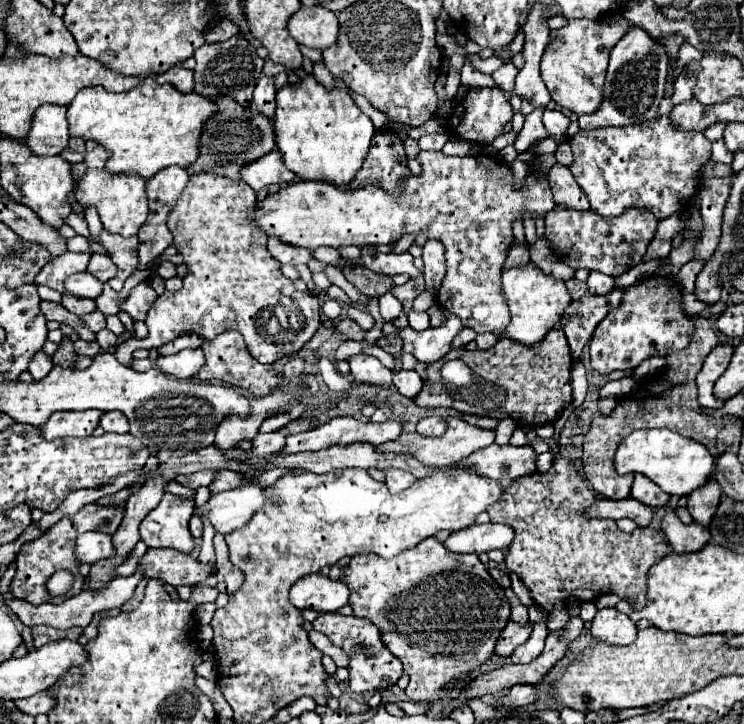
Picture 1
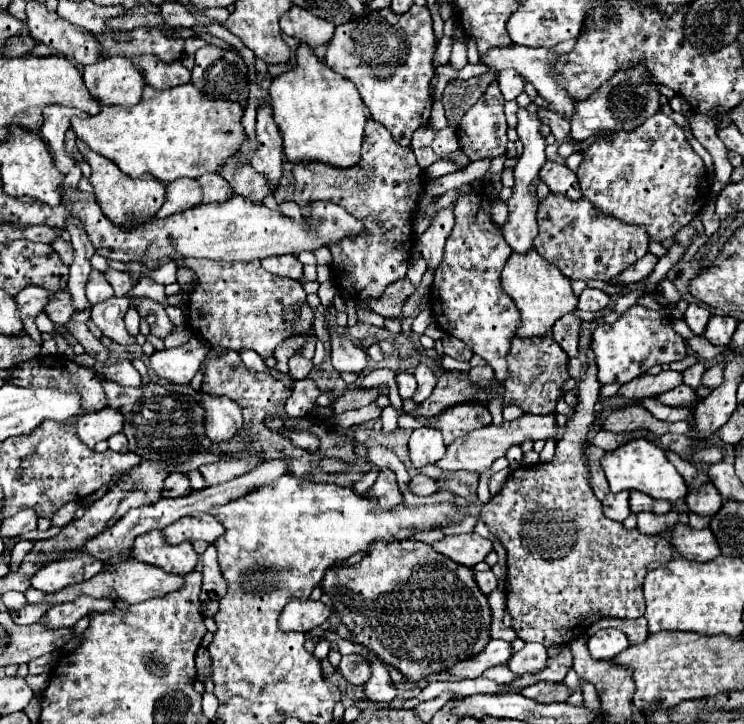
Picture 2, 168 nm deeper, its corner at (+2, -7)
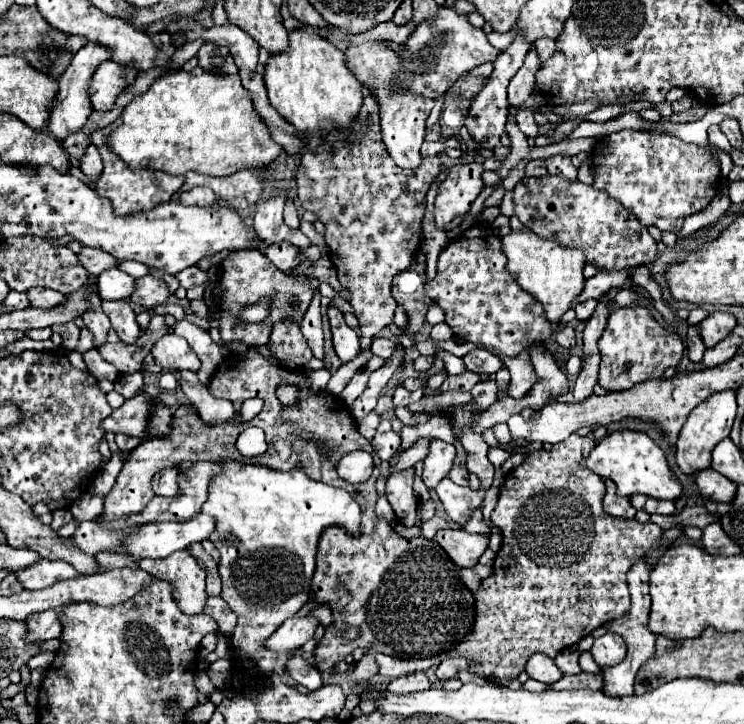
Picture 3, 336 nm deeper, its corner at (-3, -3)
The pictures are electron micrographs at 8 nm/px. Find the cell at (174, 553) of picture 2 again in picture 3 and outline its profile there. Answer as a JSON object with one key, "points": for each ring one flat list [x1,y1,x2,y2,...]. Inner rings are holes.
{"points":[[177,551,165,559,145,559,139,567,155,579,167,581,173,587,173,599,185,615,203,613,205,593,205,569,187,553]]}

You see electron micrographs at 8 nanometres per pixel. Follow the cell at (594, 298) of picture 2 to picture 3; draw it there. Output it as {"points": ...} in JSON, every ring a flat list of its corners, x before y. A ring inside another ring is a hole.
{"points":[[589,299,589,301,579,303,579,305,575,307,577,319,579,319,579,321,587,321,587,319,591,317,591,313,593,313,593,309,595,309,595,307,597,307,597,301,595,301,595,299]]}

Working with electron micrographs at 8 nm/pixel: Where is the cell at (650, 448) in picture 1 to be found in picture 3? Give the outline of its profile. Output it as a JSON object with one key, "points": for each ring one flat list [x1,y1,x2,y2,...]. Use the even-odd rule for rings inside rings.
{"points":[[633,429,615,431,603,437,587,457,587,467,603,477,611,479,617,485,617,495,631,497,635,493,655,497,655,499,677,499,681,495,681,483,675,479,673,471,667,465,667,457,659,445,649,439,649,435]]}

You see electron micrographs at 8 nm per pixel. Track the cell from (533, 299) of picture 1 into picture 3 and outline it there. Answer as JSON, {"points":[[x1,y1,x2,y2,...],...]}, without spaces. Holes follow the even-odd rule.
{"points":[[531,229,511,231,503,239,503,253,507,255,509,263,507,269,511,275,517,277,517,283,535,299,541,301,545,315,551,323,559,323,561,315,569,309,571,301,583,291,583,269,585,269,585,255,579,249,563,247,557,241,541,239]]}

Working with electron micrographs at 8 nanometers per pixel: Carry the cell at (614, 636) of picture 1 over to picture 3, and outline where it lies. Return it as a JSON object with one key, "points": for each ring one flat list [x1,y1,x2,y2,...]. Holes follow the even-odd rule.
{"points":[[605,633,605,635,597,637,595,643,593,643,593,649,591,649,591,655,593,655,595,663,601,669,603,667,613,667,619,661,623,661,625,653,627,653,627,645,625,645,623,637,617,635,617,633]]}

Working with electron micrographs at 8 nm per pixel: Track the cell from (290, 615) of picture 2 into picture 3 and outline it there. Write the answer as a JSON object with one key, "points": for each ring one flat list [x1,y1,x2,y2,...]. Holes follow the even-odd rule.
{"points":[[311,615,291,617,265,641,265,647,275,653,289,653,301,649,309,639,313,639,317,625,319,621]]}

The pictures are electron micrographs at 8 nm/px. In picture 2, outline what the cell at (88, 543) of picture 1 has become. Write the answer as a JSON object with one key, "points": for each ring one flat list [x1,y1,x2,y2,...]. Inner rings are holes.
{"points":[[80,553,76,559,60,559,44,565,34,577,32,577,32,587,44,591,44,593,54,593,60,591,68,585,82,583,90,577,94,577,104,565,100,559,96,559,90,553]]}

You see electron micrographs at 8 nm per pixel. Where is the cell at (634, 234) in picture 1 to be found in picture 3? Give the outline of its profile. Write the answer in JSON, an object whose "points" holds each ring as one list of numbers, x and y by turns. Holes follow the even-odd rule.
{"points":[[557,175,523,177,513,189,513,205,515,215,527,229,543,239,585,251,587,261,603,271,649,265,657,257,657,243,639,219,607,193,581,181,567,181]]}

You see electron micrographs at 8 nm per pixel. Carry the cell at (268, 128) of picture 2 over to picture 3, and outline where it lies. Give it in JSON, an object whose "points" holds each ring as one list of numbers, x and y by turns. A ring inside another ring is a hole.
{"points":[[279,193,279,195,265,199,259,205,259,211,255,213,257,239,263,239,267,245,273,245,273,243,283,241,283,239,291,239,293,245,303,249,309,245,309,239,299,229,291,229,283,223,285,201,287,201,287,195]]}

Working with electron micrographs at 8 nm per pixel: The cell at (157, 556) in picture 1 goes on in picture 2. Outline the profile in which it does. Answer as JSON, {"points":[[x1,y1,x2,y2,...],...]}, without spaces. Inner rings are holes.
{"points":[[130,559,128,563,120,563,120,567,116,567,116,571,100,571,98,575,94,575,92,579,84,581,84,583,78,583,78,585,70,585,62,591,56,591,52,593,44,603,38,603,38,605,26,605,24,609,20,611,14,611,14,619,16,623,20,625,30,625,30,623,36,623,40,621,42,613,56,605,56,603,64,603,68,599,76,599,76,595,106,595,108,591,112,591,112,595,116,595,116,599,124,599,128,603,142,603,142,601,148,601,152,597,164,597,166,593,172,593,172,591,178,591,180,587,184,587,184,575,176,575,176,573,168,573,168,571,162,571,160,567,156,565,148,565,148,563,140,563,136,559]]}

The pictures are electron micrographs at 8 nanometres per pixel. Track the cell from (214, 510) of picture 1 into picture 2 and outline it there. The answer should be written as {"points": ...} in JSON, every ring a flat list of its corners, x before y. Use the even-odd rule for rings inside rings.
{"points":[[200,513,178,519,176,523,172,523,172,527,164,529,164,535,168,535,168,543,180,543,184,539,188,541,202,539,206,543,214,543,218,537,224,535,224,527,214,515]]}

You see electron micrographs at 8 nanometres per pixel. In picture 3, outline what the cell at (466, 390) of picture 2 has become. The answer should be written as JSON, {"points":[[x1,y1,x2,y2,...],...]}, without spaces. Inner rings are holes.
{"points":[[387,431,387,433,375,433,375,437,371,439,371,445,373,449,377,451,377,455,387,461,399,447,399,435,393,433,393,431]]}

